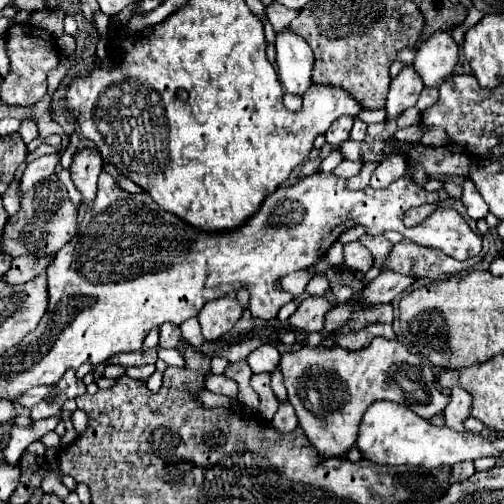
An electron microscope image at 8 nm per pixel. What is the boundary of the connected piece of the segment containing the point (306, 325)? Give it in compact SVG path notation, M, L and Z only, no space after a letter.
M308 296L306 300L300 302L296 314L290 316L288 324L296 326L300 330L312 330L312 332L320 332L324 330L324 320L326 314L332 310L334 306L330 304L328 298L324 296Z

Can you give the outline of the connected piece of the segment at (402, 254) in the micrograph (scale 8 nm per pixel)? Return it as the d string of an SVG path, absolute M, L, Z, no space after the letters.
M402 240L400 244L394 244L382 270L396 270L398 274L416 274L416 278L422 280L424 278L436 280L438 276L450 276L472 268L478 260L486 256L486 252L488 250L484 248L478 258L470 258L468 262L456 262L454 258L446 256L442 250L426 248L414 244L412 240Z

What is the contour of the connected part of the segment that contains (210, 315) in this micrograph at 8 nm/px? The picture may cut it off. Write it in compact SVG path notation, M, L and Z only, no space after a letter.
M230 296L208 302L204 310L198 314L204 338L216 340L222 334L230 332L232 326L240 320L242 312L244 312L244 306L236 298L230 298Z

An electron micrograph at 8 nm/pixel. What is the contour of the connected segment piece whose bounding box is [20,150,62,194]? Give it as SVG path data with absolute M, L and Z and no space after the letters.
M56 150L56 152L52 152L52 154L44 154L44 156L36 158L32 164L28 164L28 168L26 168L24 176L22 176L22 182L20 182L20 192L24 194L24 192L30 190L38 180L48 178L48 176L54 172L56 164L60 162L60 156L62 156L62 152Z

